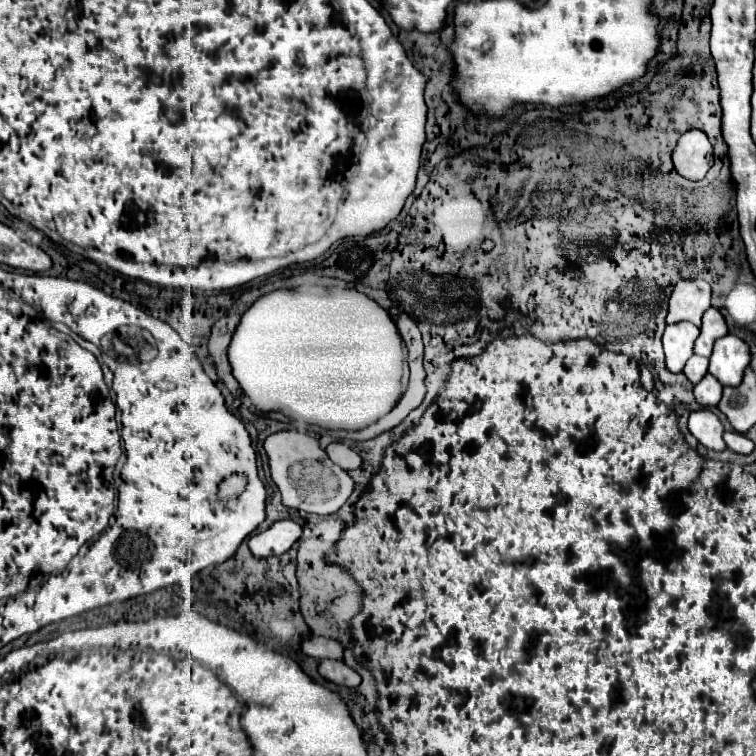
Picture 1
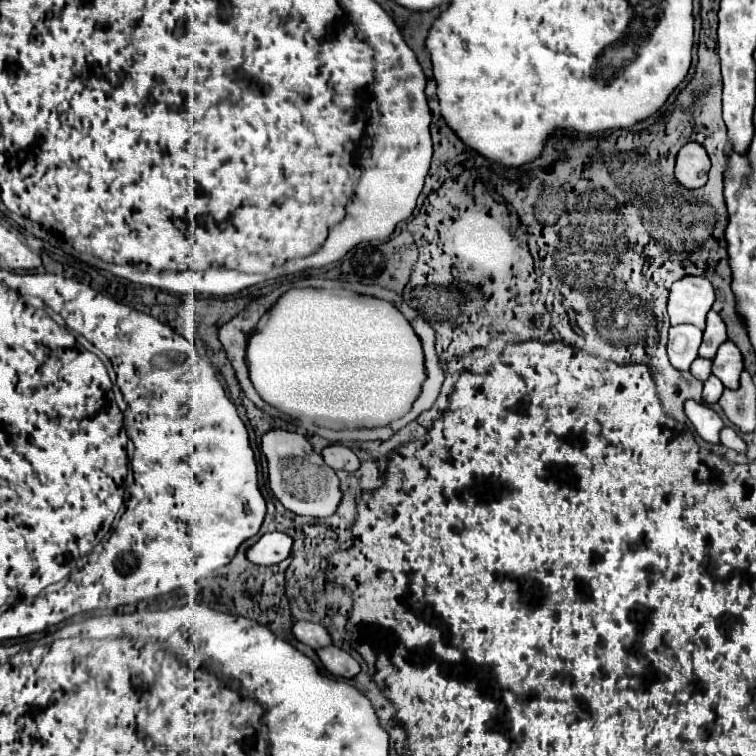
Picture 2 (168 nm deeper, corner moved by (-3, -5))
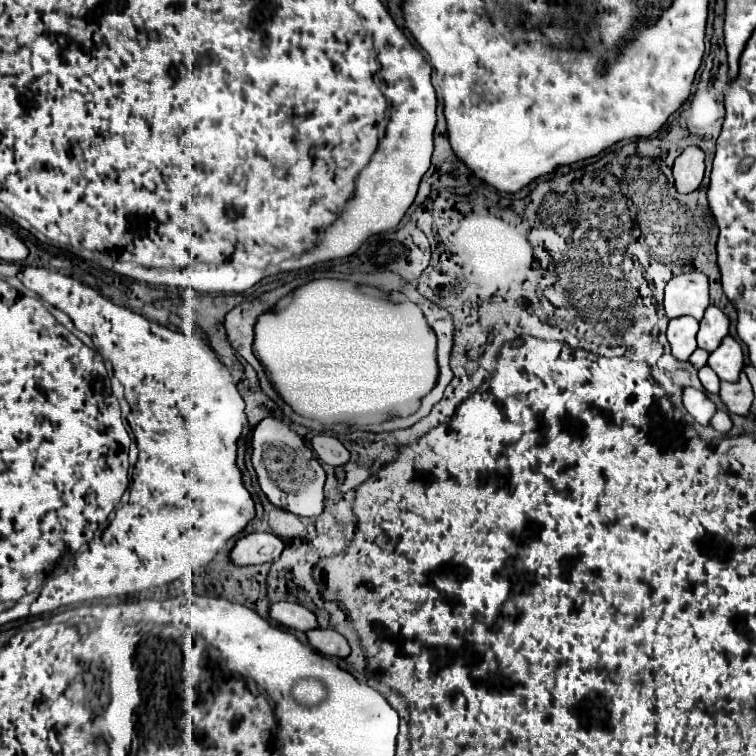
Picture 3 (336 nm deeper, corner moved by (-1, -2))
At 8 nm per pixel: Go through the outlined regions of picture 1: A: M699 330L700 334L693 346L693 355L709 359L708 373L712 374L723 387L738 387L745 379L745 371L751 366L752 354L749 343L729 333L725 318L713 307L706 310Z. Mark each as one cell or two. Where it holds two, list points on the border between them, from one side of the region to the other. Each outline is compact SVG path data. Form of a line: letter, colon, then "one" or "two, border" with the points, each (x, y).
A: two, border (728, 334), (720, 337), (713, 344), (709, 359)

